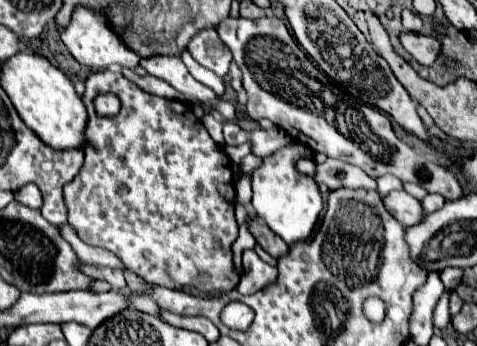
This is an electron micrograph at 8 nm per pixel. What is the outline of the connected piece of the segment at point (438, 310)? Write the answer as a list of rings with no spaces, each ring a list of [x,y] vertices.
[[[445,289],[434,310],[434,327],[443,330],[450,321],[449,298],[452,291]]]

